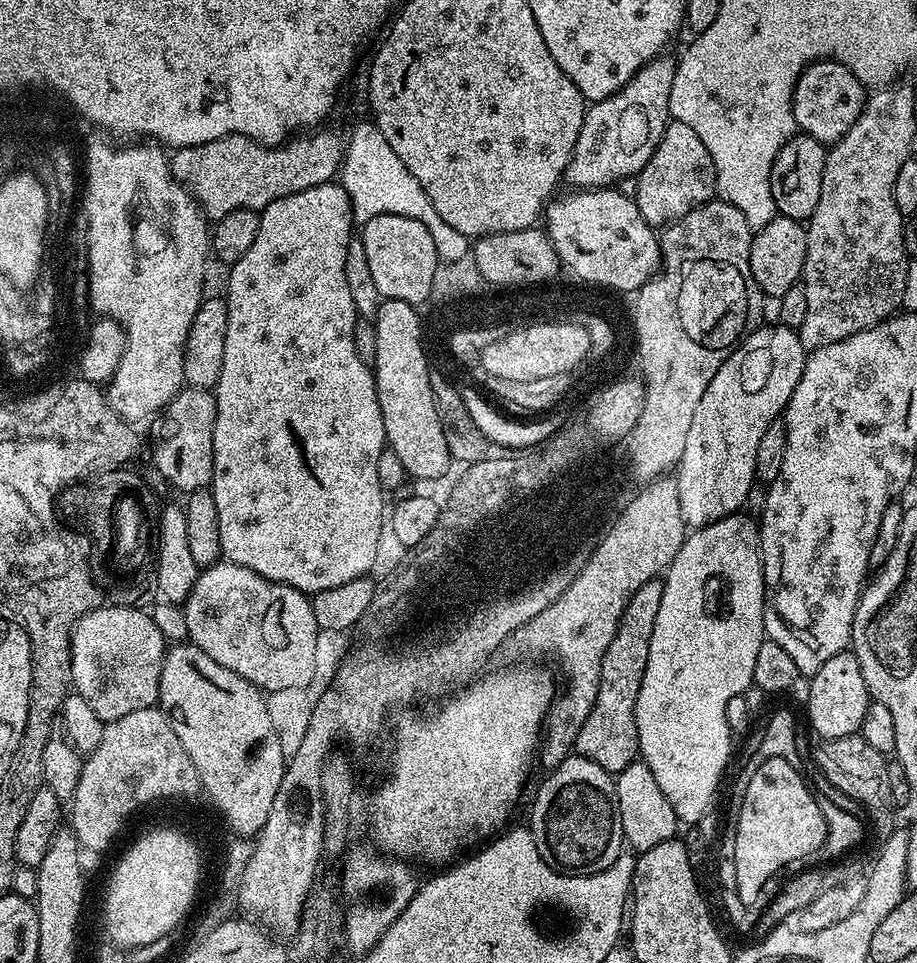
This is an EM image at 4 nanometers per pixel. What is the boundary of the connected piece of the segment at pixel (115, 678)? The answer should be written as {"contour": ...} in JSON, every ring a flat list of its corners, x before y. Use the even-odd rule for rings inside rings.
{"contour":[[101,606,94,608,85,616,80,617,76,621,76,626,72,630,72,682,71,687,74,692,81,695,82,698,89,703,89,706,94,710,94,714,101,722,109,720,117,720,126,714,134,714,134,710,142,710,143,708,151,708,159,701,159,676,162,674,162,666,166,651,166,641,161,630,153,622,151,615,143,607,140,606]]}

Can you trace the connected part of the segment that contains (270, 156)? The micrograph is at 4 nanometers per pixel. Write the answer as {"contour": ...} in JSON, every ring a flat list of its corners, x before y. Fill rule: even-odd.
{"contour":[[324,130,313,131,279,146,260,144,245,136,223,136,214,142,177,148,170,156,172,175,200,205,209,221,218,221,232,210,259,213,270,206,270,202,278,202,278,198,329,183,335,177,332,175,341,171,346,151,345,137,336,132,320,131]]}

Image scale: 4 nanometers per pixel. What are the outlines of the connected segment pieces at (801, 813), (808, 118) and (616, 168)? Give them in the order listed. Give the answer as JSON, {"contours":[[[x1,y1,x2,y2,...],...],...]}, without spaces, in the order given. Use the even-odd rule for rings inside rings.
{"contours":[[[774,758,773,760,761,760,755,765,752,777,744,788,744,797,740,800,740,812,735,813,736,841,734,842,734,866,736,867,735,895,740,897,743,905,755,905,759,898,764,883,775,872,783,870,787,864,795,860,804,860,808,855,819,853,824,835,826,834,826,822,824,821,825,809,820,808,818,801,812,797,806,781,800,777,797,765,791,760]],[[818,60,808,65,798,78,792,109,796,119,796,127,803,135,814,138,820,144,831,146,838,143,845,134,858,122,858,114,862,114,866,99,865,85,844,64,837,60]],[[657,54,640,68,615,94,605,100,597,100,587,105,582,130,578,134,578,142,574,142,572,157,564,167,563,179,569,180,576,190,595,190,615,185,615,180,624,180,627,176,639,177,640,171,650,162,658,142,662,138,664,128,669,124,670,117,670,86,674,82,677,61,665,54]]]}

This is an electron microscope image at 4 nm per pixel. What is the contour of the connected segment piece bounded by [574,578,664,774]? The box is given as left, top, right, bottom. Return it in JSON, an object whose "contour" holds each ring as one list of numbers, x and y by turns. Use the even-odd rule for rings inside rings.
{"contour":[[663,579,642,582,638,590,626,602,626,610,620,619,618,630,600,663,600,681,594,706,582,722,574,745,575,755,602,766,602,770,619,774,626,766,637,763,640,755,638,726,634,718,634,706,638,702,638,686,642,686,642,674,646,670,646,654,650,654,650,634,654,634,654,618,658,618,658,605,662,603]]}

